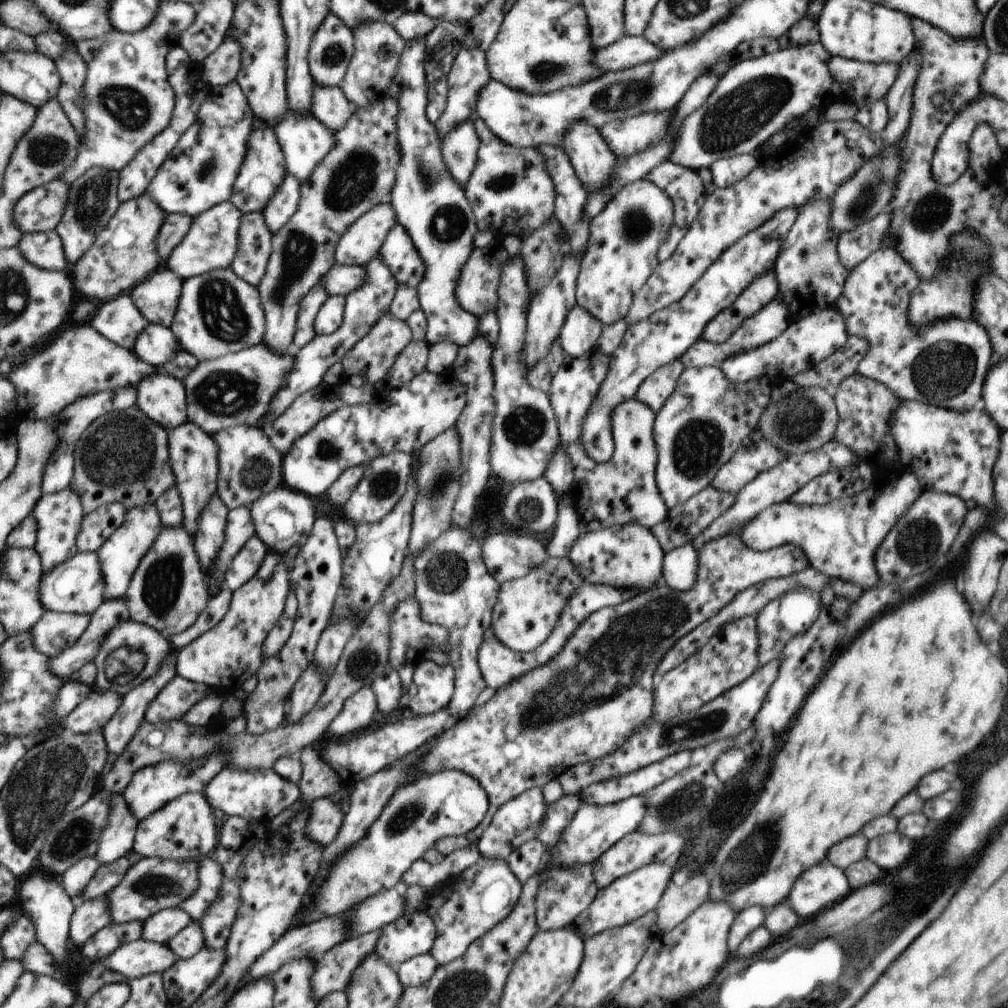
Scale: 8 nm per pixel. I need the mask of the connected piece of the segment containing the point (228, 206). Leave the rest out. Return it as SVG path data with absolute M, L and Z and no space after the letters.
M230 201L220 203L202 215L192 217L193 223L189 233L166 260L167 268L177 273L183 281L210 271L231 268L237 252L240 251L240 230L243 217L241 209Z

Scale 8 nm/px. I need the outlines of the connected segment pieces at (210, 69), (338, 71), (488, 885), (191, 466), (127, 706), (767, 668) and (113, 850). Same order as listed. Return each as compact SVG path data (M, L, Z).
M227 35L224 42L201 62L204 82L215 89L234 81L242 61L241 44L232 35Z
M328 13L315 31L309 48L314 82L327 87L341 86L353 52L352 30L335 14Z
M482 856L456 880L452 878L442 884L446 887L437 894L435 903L427 910L434 917L437 930L430 954L438 965L448 964L462 956L471 942L504 920L516 906L523 887L507 861Z
M188 422L176 427L170 435L170 460L174 472L177 473L178 489L183 504L183 527L194 535L200 515L205 510L209 500L217 492L218 478L218 445L216 441L206 434L197 424Z
M173 650L173 654L163 663L153 677L150 677L140 686L134 687L130 692L123 695L123 701L117 713L101 729L105 735L105 740L108 742L109 755L107 766L100 772L101 781L104 780L115 760L124 752L125 746L134 738L136 731L140 728L140 724L145 720L145 712L148 705L160 694L160 691L167 685L167 682L177 674L176 665L177 652Z
M782 658L773 660L764 666L759 666L753 675L750 675L740 684L733 686L729 691L713 698L695 711L675 716L670 722L659 723L650 721L634 733L622 744L616 752L595 760L567 768L557 779L562 785L566 795L580 795L587 786L607 781L614 777L624 776L638 769L647 767L652 763L664 760L680 751L693 751L702 748L714 741L733 739L753 724L764 699L779 675L779 668L783 663Z
M111 794L112 814L101 836L95 858L100 865L116 862L129 854L136 842L137 828L140 826L136 814L130 810L123 794Z

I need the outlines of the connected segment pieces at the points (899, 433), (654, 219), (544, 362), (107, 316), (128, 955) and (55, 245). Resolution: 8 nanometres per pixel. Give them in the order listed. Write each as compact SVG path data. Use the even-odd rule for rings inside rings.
M901 400L891 418L891 435L901 462L917 476L922 491L960 496L966 502L974 500L974 506L992 510L990 518L995 513L992 471L999 455L1001 430L984 407L960 412Z
M646 179L623 186L590 223L590 236L586 254L581 258L577 278L577 304L591 312L603 325L626 318L634 295L644 286L659 263L657 252L673 221L673 202L658 186Z
M555 341L549 354L530 369L527 374L529 384L535 389L549 394L552 377L560 370L565 355L563 348L558 341Z
M129 293L99 304L97 312L90 324L94 324L94 328L114 344L130 350L150 324Z
M140 938L118 947L102 963L125 977L137 979L154 973L163 974L177 960L177 956L166 943Z
M56 229L46 232L26 233L18 247L32 264L49 271L64 271L71 266L67 262L63 244Z

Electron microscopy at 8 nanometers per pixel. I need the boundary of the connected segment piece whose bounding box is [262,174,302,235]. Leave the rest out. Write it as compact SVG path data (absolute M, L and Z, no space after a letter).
M286 175L280 188L271 196L263 210L266 224L275 235L297 211L301 197L301 183L294 175Z

